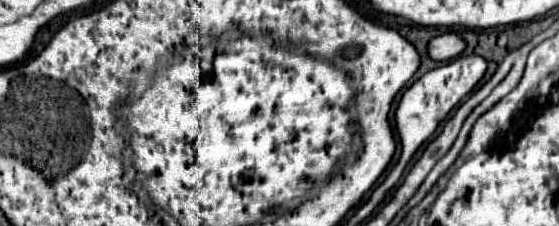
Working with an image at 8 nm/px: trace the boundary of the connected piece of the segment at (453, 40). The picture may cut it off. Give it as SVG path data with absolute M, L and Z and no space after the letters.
M446 33L428 43L428 53L434 61L450 61L462 55L466 49L466 41L456 33Z

